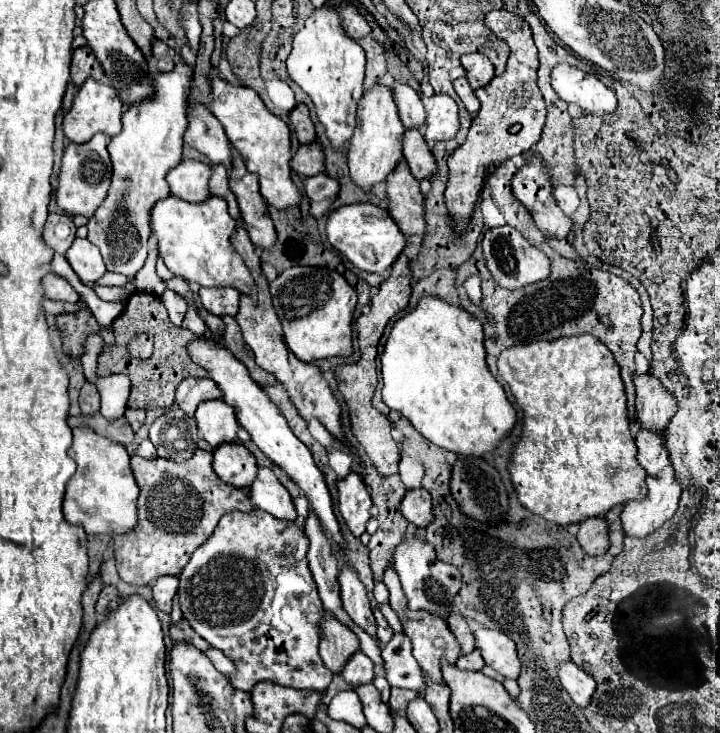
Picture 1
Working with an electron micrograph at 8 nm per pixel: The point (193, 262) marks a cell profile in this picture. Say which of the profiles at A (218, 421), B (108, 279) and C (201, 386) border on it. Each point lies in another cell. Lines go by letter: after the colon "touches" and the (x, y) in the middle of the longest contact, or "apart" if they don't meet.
A: apart
B: apart
C: apart

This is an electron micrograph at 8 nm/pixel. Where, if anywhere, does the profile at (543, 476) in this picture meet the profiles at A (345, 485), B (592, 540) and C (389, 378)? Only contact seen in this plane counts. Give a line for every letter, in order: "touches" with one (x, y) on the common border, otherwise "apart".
A: apart
B: touches (592, 517)
C: touches (500, 380)

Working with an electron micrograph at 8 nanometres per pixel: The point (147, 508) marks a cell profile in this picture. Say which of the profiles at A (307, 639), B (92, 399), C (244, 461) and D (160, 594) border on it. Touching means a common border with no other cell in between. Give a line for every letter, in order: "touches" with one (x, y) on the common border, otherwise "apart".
A: touches (211, 534)
B: apart
C: touches (221, 478)
D: touches (164, 575)

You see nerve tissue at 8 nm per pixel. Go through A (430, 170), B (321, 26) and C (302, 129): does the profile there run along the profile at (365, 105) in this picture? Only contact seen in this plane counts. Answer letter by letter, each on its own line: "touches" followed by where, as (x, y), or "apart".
A: touches (402, 143)
B: touches (355, 120)
C: apart

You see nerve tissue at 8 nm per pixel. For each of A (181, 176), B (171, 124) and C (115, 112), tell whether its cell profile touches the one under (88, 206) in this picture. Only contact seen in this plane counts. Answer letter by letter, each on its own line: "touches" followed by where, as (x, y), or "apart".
A: apart
B: touches (110, 177)
C: touches (90, 138)

